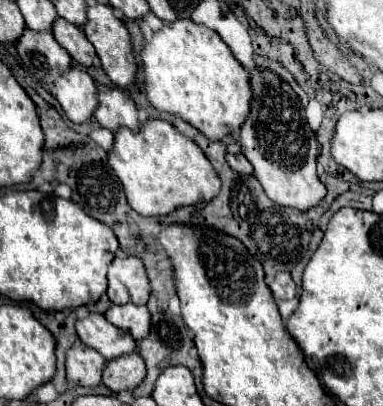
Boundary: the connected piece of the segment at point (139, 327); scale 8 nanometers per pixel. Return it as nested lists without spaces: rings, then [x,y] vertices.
[[[138,304],[110,306],[110,310],[106,312],[106,320],[126,330],[134,340],[146,338],[146,334],[150,334],[150,312],[146,306]]]

